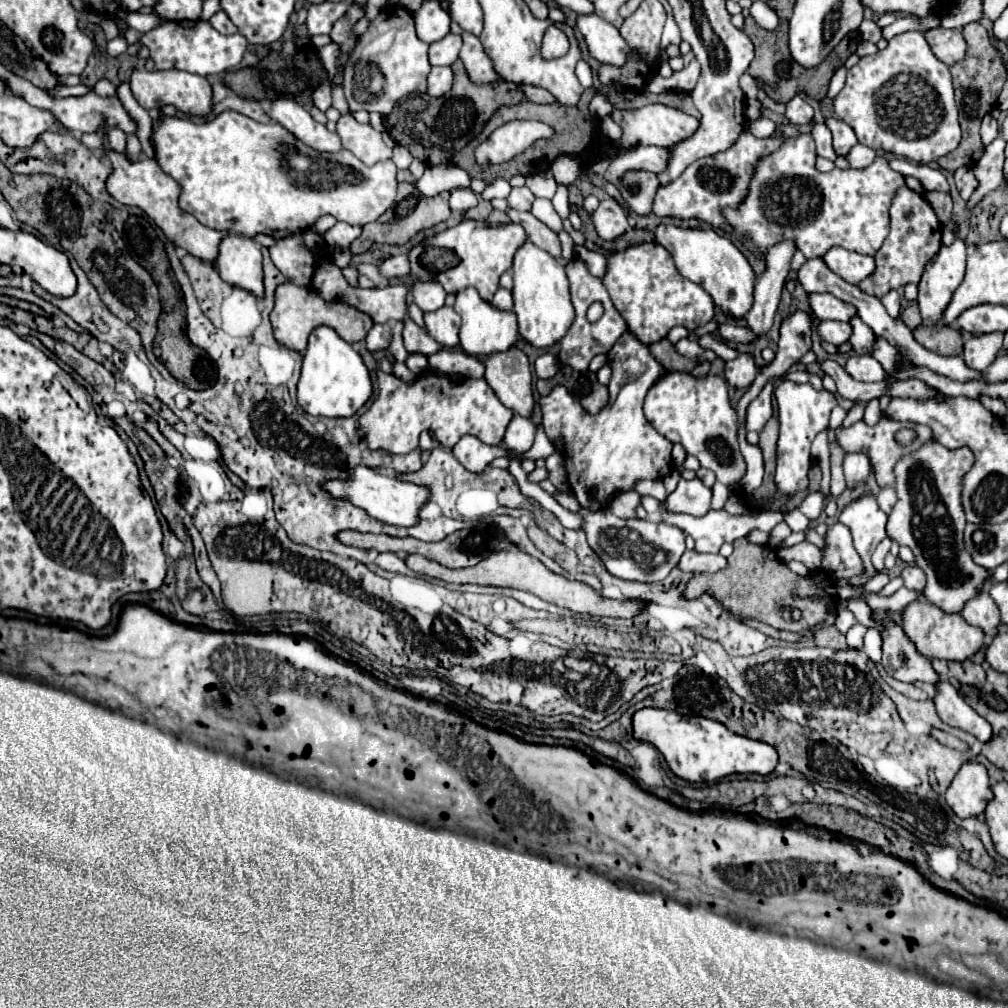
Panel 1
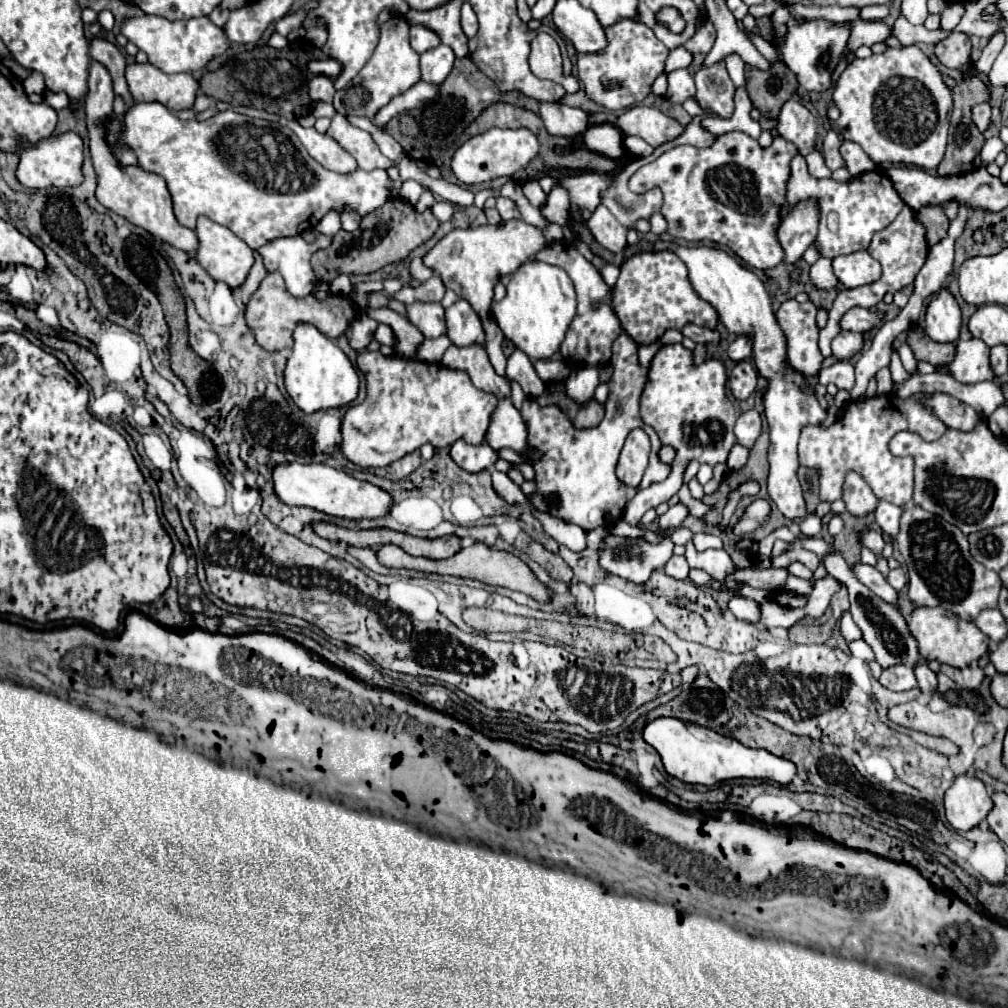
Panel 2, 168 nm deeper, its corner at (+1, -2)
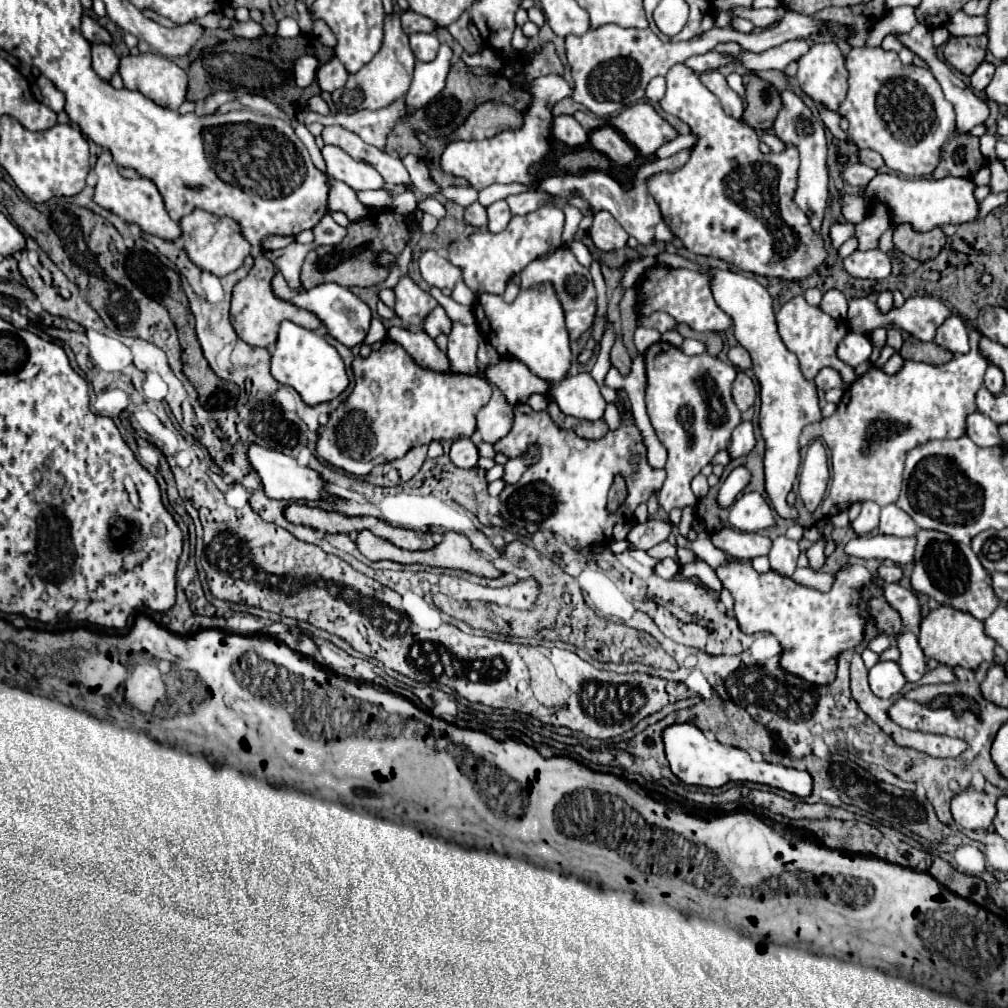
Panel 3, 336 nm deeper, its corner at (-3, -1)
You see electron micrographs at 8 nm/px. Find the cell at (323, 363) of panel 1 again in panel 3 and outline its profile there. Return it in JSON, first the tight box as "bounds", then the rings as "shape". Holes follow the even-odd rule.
{"bounds":[271,320,349,406],"shape":[[[283,320],[279,324],[277,342],[271,354],[271,376],[279,384],[295,388],[301,394],[303,402],[309,406],[337,398],[349,386],[349,376],[337,350],[323,336],[317,336],[307,328],[291,324],[289,320]]]}

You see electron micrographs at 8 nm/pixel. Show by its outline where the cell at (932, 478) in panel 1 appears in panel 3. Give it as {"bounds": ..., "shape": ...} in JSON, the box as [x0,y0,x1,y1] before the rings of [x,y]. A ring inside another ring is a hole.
{"bounds":[911,530,999,620],"shape":[[[935,530],[917,532],[917,552],[915,552],[915,564],[911,574],[911,586],[915,592],[935,598],[939,604],[969,612],[979,620],[991,616],[991,612],[999,606],[999,600],[991,588],[991,576],[979,564],[979,558],[971,552],[971,548]]]}

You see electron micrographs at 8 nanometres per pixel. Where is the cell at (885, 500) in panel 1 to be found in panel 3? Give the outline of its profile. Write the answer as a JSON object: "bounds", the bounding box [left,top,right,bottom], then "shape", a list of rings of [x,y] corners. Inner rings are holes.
{"bounds":[879,504,919,536],"shape":[[[895,504],[881,508],[879,532],[885,536],[915,536],[919,532],[917,524]]]}

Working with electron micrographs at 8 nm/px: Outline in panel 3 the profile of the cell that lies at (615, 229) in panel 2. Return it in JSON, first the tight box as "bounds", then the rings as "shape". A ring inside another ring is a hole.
{"bounds":[589,212,627,250],"shape":[[[597,212],[593,216],[593,226],[589,230],[589,236],[599,250],[619,250],[627,244],[627,232],[623,226],[609,214],[609,212]]]}

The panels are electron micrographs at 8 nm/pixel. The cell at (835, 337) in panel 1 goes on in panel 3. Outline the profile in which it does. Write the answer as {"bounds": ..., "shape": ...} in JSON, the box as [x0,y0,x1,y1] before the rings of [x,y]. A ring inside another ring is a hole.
{"bounds":[837,332,871,368],"shape":[[[849,332],[843,342],[839,344],[837,348],[837,354],[843,362],[847,362],[849,366],[857,368],[859,364],[863,364],[865,360],[869,360],[871,356],[871,344],[869,340],[863,336],[863,334],[855,334],[855,332]]]}

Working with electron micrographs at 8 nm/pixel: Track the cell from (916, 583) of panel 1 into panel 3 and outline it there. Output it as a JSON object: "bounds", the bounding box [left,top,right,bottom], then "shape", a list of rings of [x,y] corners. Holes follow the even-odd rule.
{"bounds":[877,566,901,582],"shape":[[[879,566],[877,568],[877,578],[881,578],[883,582],[899,582],[899,578],[901,578],[901,568],[899,566],[891,566],[891,568],[887,568],[887,566]]]}

